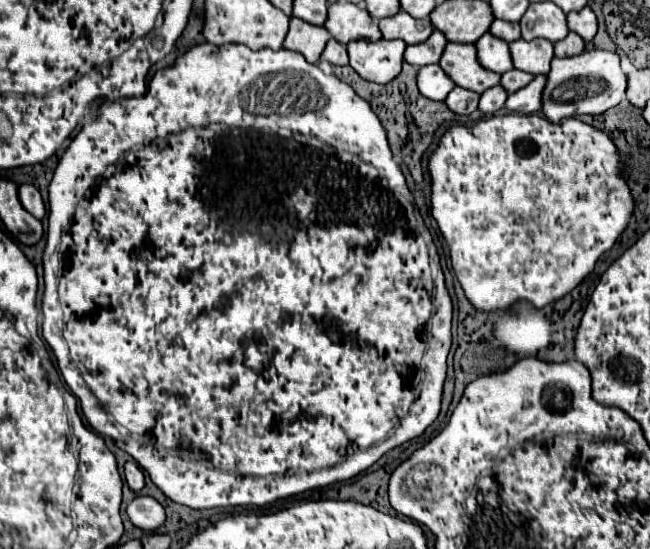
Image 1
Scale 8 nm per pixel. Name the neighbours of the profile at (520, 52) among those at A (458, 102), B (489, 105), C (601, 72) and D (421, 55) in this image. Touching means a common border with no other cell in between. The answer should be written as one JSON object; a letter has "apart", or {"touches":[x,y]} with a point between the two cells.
{"A":"apart","B":"apart","C":{"touches":[550,64]},"D":"apart"}

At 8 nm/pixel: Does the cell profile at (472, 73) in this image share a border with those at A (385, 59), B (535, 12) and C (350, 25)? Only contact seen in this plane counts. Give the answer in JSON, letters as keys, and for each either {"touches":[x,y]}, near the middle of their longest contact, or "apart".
{"A":"apart","B":"apart","C":"apart"}

